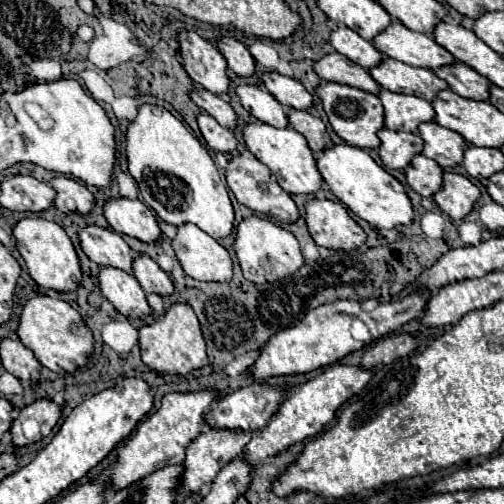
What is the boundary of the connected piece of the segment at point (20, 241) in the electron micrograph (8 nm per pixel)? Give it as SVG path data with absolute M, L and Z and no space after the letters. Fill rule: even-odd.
M25 217L15 223L13 235L17 239L17 251L25 259L27 271L39 287L55 289L55 291L77 289L77 285L81 281L79 259L77 259L77 253L73 249L71 239L55 221L47 221L41 217Z

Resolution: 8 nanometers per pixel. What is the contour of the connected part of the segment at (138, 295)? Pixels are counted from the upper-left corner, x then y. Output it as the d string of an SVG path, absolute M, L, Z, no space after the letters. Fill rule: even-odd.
M115 267L99 269L99 287L101 293L113 303L113 307L127 317L145 319L151 315L151 307L145 299L145 291L137 283L137 279Z

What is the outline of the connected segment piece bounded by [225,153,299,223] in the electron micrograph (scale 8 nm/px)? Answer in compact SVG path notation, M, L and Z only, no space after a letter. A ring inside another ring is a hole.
M233 153L233 157L229 159L229 165L225 169L225 177L227 177L227 185L233 191L233 195L237 197L237 201L243 203L243 205L247 205L255 213L273 217L273 219L277 219L281 223L287 223L287 221L293 223L293 221L297 221L299 211L297 211L297 205L293 203L293 199L279 187L277 179L269 171L269 167L263 165L251 153Z

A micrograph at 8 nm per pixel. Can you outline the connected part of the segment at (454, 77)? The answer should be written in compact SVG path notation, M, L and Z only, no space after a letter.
M461 61L453 65L443 65L433 73L439 79L443 79L449 85L449 89L453 89L461 97L477 99L477 101L487 101L489 97L489 81Z

